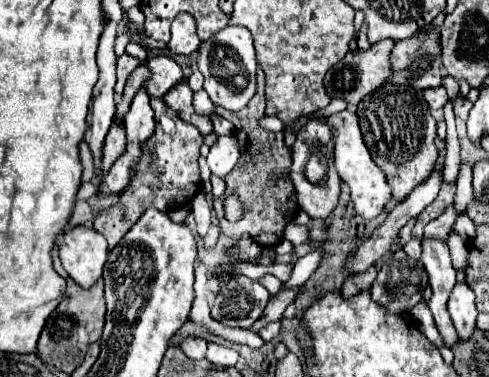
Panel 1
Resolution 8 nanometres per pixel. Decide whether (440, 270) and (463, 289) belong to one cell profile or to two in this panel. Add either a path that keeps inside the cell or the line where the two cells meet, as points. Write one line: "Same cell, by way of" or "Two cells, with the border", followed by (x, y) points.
Two cells, with the border (456, 283), (448, 299), (447, 310), (455, 325), (456, 333), (460, 336), (460, 341)

